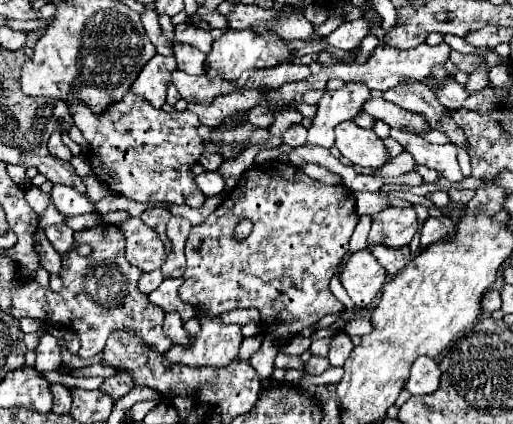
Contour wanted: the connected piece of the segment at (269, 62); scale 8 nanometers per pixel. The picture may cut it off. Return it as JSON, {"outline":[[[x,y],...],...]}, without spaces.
{"outline":[[[229,29],[223,37],[213,41],[213,49],[205,59],[205,75],[209,77],[219,77],[225,81],[235,81],[239,79],[241,71],[247,69],[263,69],[263,67],[275,67],[281,63],[287,63],[291,59],[291,49],[287,47],[285,39],[273,33],[263,33],[257,35],[252,29],[233,31]]]}

